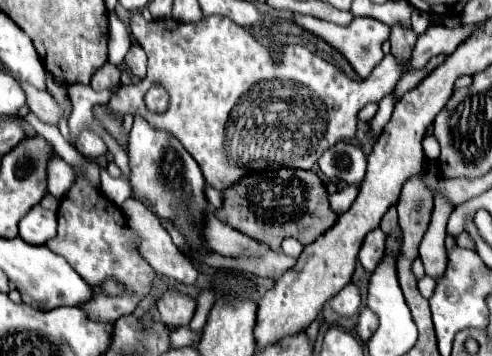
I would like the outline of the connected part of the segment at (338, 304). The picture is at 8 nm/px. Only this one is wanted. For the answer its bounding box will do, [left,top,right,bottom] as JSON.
[329,284,361,316]

